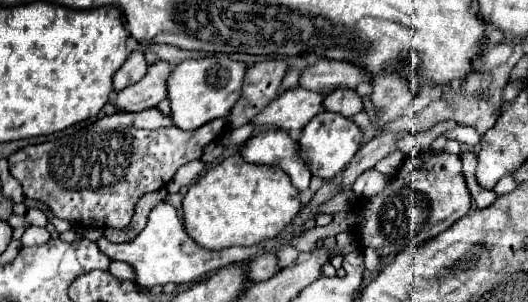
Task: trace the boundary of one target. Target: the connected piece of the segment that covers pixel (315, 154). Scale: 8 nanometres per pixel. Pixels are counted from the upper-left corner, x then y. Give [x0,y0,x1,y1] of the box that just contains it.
[299,112,363,180]

